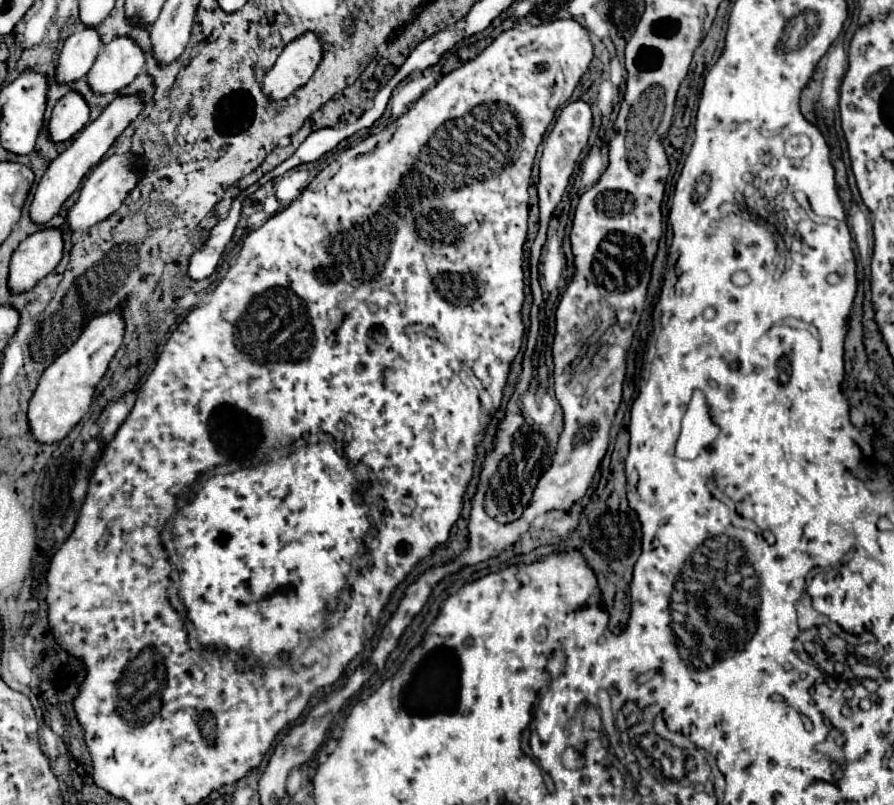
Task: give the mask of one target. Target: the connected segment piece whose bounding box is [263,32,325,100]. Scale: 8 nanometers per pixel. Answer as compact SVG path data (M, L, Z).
M303 32L279 54L275 66L265 74L263 90L271 100L283 100L301 88L321 64L325 42L317 32Z

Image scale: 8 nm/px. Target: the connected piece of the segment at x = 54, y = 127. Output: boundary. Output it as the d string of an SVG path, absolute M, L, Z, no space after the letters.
M77 90L67 92L53 108L51 120L49 120L49 130L51 130L51 140L55 142L65 142L73 138L79 130L85 128L89 122L91 108L85 102L83 94Z

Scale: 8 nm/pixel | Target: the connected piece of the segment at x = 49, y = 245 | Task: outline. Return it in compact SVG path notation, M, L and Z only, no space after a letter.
M43 228L25 238L13 252L9 288L19 294L31 290L43 276L53 272L63 258L63 234L59 228Z

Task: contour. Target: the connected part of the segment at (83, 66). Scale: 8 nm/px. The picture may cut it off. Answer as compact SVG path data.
M81 28L71 34L61 50L59 66L57 66L57 80L59 82L73 82L87 76L89 68L95 64L99 48L103 46L97 28Z

